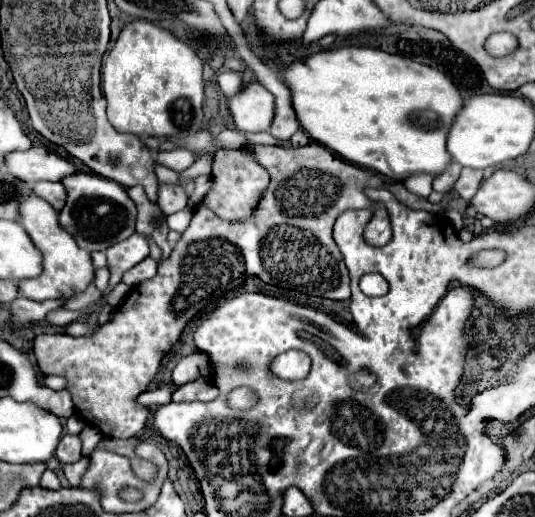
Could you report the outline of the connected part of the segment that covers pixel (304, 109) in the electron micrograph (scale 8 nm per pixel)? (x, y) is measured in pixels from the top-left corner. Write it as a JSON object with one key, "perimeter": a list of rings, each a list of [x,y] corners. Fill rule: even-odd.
{"perimeter":[[[342,46],[292,62],[282,68],[282,76],[292,92],[292,108],[302,130],[310,140],[330,148],[340,158],[376,170],[396,182],[404,182],[414,172],[440,174],[450,164],[446,134],[452,116],[462,108],[462,96],[444,72],[376,48]]]}

